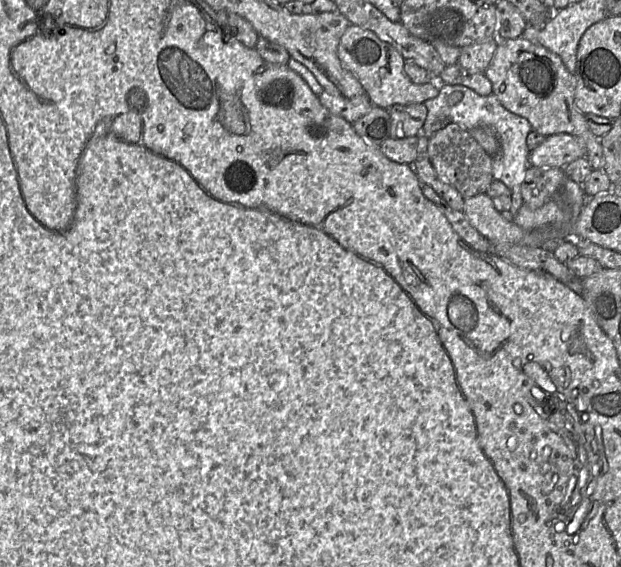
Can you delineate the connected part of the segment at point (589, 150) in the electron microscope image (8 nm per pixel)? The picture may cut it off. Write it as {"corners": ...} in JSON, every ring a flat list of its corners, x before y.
{"corners":[[532,37,498,39,494,55,484,73,492,84,492,93,506,109,526,118,533,130,546,137,569,134,581,138,592,168,604,170,600,138,590,131,586,115,575,106,576,78,559,55,538,44]]}

